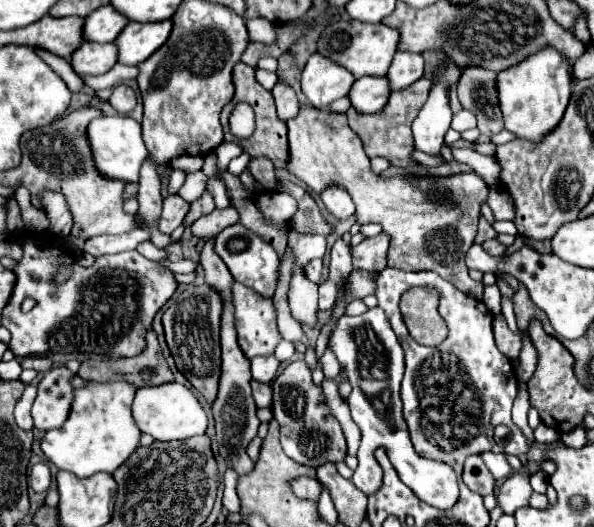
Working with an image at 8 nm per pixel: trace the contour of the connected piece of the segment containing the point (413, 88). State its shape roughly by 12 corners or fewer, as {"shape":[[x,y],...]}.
{"shape":[[431,80],[391,94],[375,114],[347,110],[369,158],[411,168],[411,122]]}

